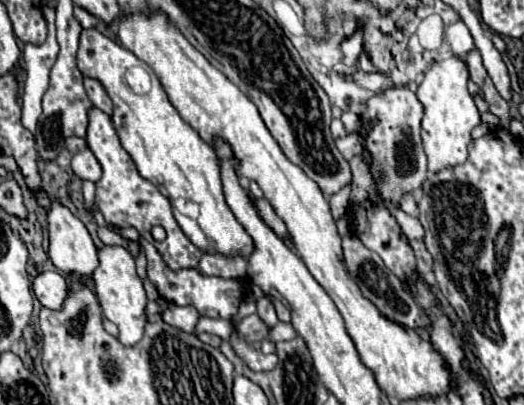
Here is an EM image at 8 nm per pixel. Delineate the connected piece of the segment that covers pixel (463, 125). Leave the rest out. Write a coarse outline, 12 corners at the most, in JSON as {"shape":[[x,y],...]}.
{"shape":[[458,56],[416,90],[428,170],[462,164],[482,124]]}

